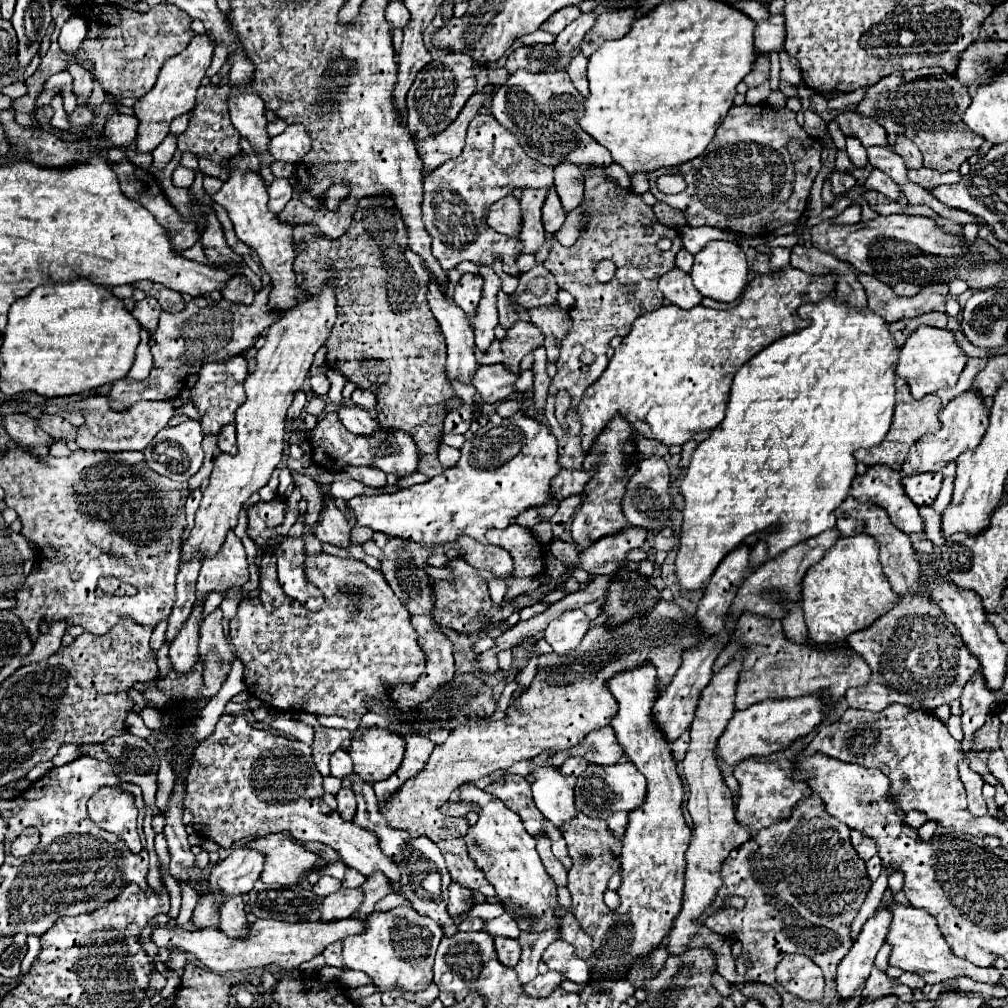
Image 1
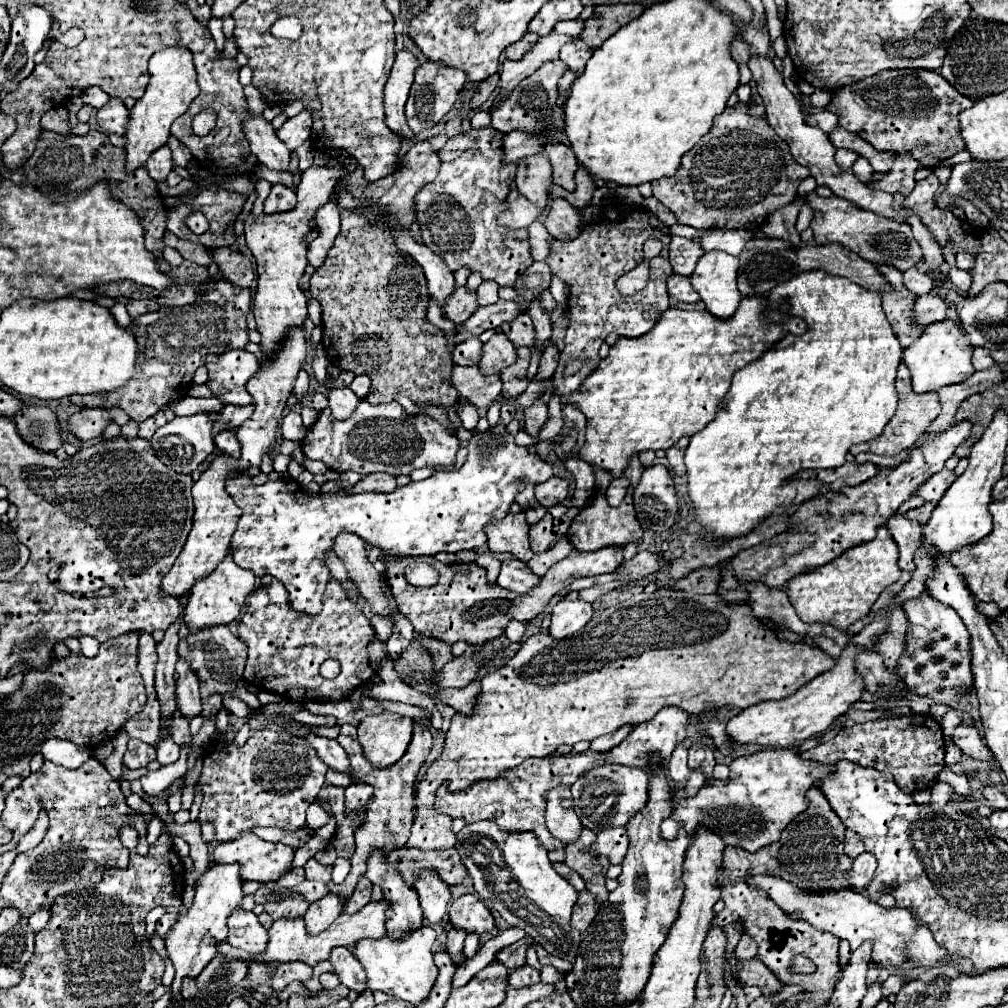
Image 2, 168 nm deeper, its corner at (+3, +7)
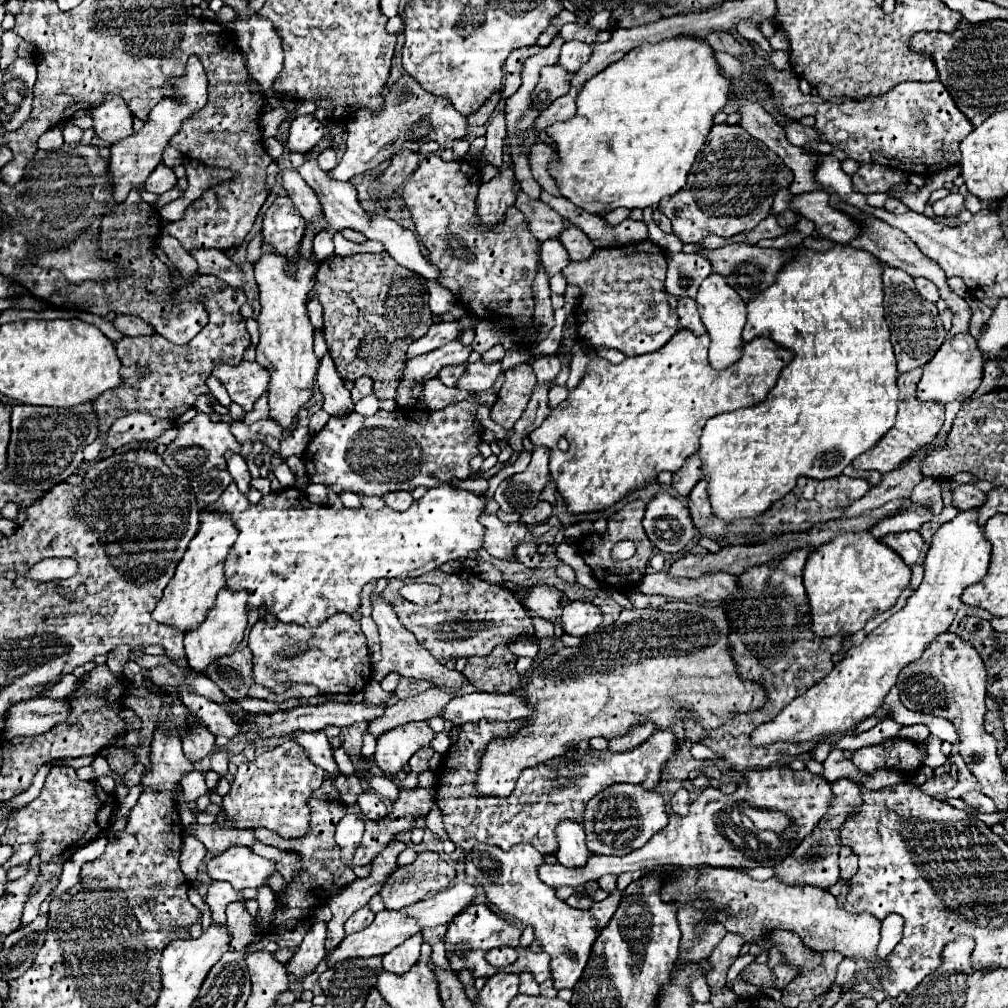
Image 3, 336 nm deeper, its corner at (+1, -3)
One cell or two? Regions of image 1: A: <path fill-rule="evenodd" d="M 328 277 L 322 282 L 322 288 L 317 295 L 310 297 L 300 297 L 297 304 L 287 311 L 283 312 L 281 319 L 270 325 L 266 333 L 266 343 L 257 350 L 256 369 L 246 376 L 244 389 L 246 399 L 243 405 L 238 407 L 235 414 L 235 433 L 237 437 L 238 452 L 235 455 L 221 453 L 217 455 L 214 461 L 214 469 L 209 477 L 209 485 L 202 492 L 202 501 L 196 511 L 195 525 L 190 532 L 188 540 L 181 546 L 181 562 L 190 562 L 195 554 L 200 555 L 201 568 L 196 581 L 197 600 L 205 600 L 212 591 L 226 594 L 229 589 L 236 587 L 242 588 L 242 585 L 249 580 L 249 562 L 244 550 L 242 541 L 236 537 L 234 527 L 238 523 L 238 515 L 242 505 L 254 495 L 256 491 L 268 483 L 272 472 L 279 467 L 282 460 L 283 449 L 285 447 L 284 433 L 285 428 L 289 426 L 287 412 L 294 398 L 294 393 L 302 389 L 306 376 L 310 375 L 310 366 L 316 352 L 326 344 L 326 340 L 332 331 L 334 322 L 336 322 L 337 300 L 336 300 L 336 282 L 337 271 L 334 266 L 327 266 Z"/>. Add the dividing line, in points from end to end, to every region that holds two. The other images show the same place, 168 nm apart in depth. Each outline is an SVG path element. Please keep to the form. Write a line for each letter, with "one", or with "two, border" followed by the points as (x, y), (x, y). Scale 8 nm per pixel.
A: two, border (232, 530), (230, 528), (226, 532), (223, 543), (216, 553), (200, 557)

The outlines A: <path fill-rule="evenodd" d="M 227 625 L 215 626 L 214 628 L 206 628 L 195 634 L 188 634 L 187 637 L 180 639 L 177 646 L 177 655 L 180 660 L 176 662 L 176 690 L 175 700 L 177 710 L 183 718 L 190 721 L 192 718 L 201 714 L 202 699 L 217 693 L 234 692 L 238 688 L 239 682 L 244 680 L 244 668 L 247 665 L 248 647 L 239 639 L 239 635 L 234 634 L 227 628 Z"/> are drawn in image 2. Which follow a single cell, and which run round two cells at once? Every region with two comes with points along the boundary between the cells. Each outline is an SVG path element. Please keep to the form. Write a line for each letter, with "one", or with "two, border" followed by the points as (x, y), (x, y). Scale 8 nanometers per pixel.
A: two, border (180, 659), (197, 676), (199, 695), (202, 698)

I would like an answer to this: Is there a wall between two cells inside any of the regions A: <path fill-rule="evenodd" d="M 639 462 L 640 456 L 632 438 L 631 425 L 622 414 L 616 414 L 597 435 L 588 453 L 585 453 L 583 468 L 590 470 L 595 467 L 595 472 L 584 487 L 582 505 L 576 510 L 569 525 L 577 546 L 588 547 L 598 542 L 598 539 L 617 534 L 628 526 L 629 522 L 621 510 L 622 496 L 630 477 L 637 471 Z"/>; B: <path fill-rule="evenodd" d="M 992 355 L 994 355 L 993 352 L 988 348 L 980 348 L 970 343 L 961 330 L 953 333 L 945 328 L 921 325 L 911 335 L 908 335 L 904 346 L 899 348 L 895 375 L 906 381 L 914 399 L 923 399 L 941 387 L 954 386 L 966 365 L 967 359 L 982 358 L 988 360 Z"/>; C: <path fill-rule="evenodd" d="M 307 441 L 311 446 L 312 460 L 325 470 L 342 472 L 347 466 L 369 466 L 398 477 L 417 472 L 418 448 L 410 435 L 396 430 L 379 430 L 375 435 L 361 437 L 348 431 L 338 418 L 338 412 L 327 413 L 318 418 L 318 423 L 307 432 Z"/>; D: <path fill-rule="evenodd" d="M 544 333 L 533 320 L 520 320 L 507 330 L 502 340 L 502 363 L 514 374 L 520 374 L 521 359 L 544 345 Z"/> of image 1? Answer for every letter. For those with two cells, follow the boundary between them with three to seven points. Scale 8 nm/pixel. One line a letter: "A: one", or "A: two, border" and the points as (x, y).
A: one
B: two, border (953, 333), (955, 342), (969, 357)
C: one
D: one

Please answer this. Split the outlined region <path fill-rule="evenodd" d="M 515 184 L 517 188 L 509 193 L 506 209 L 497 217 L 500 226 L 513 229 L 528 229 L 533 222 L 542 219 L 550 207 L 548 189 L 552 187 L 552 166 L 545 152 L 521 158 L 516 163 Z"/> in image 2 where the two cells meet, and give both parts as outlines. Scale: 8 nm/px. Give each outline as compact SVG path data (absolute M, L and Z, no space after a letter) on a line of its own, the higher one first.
M545 152L521 158L516 163L516 190L532 204L546 211L550 207L548 189L552 187L552 166Z
M516 189L509 193L506 200L506 209L497 217L500 226L513 229L528 229L533 222L542 219L546 213L521 195Z

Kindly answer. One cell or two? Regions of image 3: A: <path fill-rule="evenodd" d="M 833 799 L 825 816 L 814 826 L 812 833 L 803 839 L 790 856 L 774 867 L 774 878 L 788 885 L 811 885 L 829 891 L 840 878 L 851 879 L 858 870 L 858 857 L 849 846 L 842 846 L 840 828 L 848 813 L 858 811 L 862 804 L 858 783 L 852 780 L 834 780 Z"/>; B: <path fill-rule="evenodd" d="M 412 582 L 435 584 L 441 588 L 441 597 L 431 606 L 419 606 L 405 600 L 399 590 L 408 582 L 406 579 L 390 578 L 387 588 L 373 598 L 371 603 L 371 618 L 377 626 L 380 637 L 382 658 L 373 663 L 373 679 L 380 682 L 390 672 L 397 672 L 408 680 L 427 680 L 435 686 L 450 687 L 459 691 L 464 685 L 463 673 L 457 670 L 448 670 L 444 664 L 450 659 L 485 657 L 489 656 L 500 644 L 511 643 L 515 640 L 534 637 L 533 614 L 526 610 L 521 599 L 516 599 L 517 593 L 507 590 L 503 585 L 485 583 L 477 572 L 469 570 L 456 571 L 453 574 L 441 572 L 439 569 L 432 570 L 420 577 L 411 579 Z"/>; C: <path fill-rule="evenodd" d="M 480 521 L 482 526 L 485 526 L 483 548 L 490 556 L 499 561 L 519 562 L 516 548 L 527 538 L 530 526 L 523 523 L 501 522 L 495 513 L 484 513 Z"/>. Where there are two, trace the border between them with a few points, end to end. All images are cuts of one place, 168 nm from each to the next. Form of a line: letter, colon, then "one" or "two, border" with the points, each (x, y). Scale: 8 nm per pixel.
A: two, border (842, 846), (838, 854), (840, 877)
B: two, border (380, 593), (391, 605), (398, 620), (443, 664)
C: one

